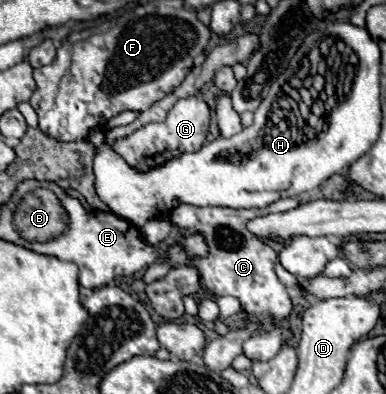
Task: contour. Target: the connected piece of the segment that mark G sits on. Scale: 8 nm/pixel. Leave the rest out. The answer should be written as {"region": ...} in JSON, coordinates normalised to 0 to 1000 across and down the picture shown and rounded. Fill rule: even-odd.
{"region":[[[482,246],[456,256],[456,266],[435,282],[430,302],[415,312],[383,312],[352,338],[337,338],[332,348],[311,348],[301,358],[295,378],[326,404],[332,419],[363,424],[363,429],[394,429],[420,414],[430,414],[446,398],[466,398],[482,383],[508,383],[534,363],[539,322],[544,322],[544,266],[518,246]]]}

